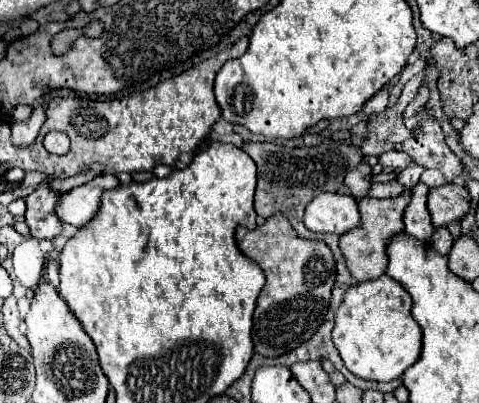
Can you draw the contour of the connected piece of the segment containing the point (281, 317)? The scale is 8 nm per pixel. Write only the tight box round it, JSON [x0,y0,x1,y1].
[235,213,337,359]

